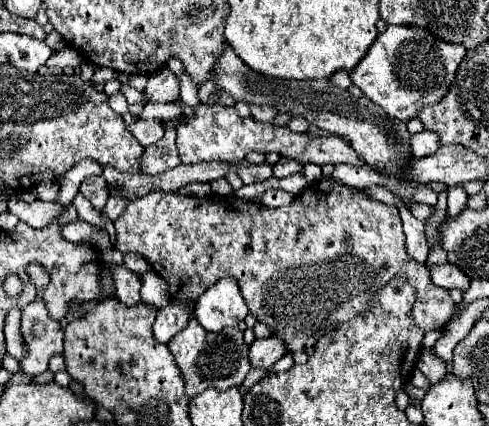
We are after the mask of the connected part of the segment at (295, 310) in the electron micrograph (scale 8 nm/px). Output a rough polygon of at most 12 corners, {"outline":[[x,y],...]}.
{"outline":[[334,178],[288,206],[150,190],[116,218],[194,306],[236,278],[290,352],[400,272],[410,318],[456,306],[398,208]]}

